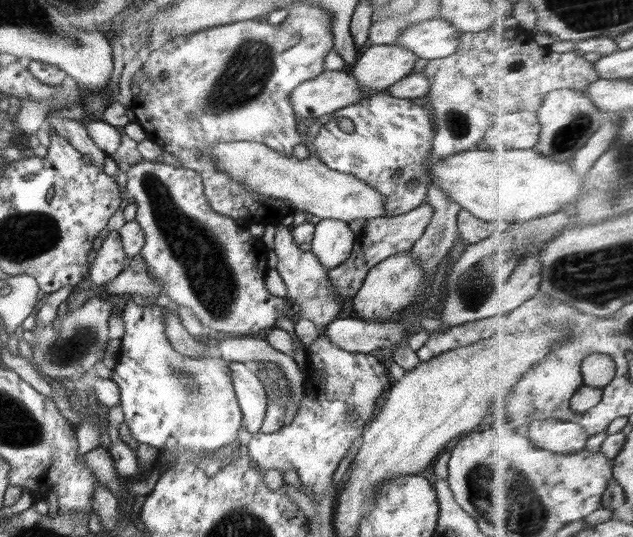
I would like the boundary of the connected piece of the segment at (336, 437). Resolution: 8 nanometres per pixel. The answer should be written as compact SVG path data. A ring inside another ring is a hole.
M319 335L314 343L305 346L310 367L315 372L308 372L304 387L304 398L300 400L297 414L292 422L280 431L272 434L253 434L250 443L247 445L249 458L252 459L258 468L266 472L271 469L284 474L288 470L296 471L300 481L306 487L310 487L313 496L318 498L319 504L336 508L336 497L338 488L332 484L332 476L338 468L341 460L346 457L353 441L362 436L366 421L372 417L372 411L376 409L376 403L380 399L380 393L386 389L390 381L389 369L385 366L378 353L352 353L336 347L325 335Z

